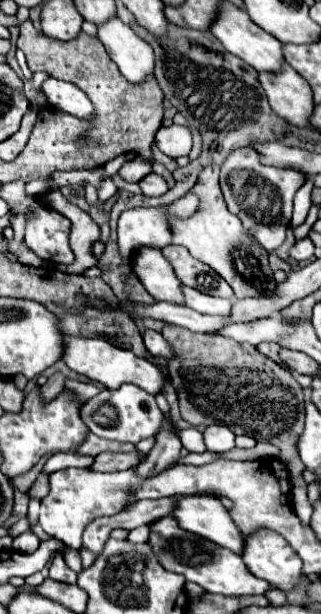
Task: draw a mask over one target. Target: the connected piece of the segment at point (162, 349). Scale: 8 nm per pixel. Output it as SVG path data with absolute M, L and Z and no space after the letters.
M145 329L143 333L143 341L145 341L145 347L149 349L151 355L157 355L157 357L173 357L173 349L171 345L163 339L161 333L153 331L153 329Z

